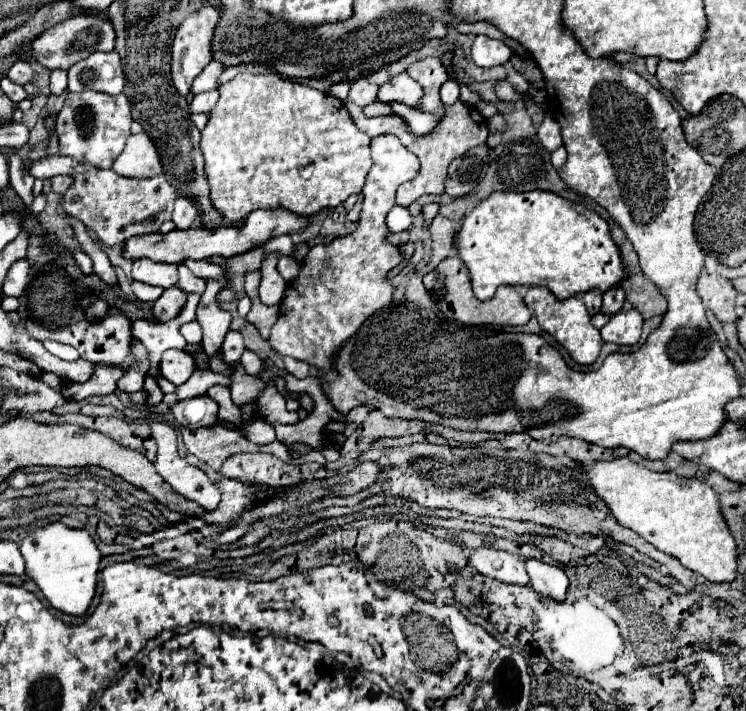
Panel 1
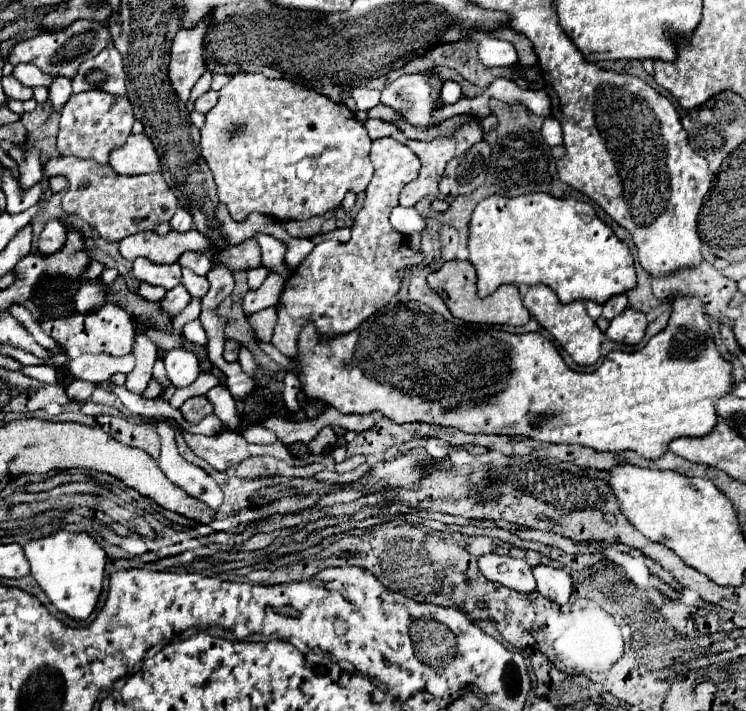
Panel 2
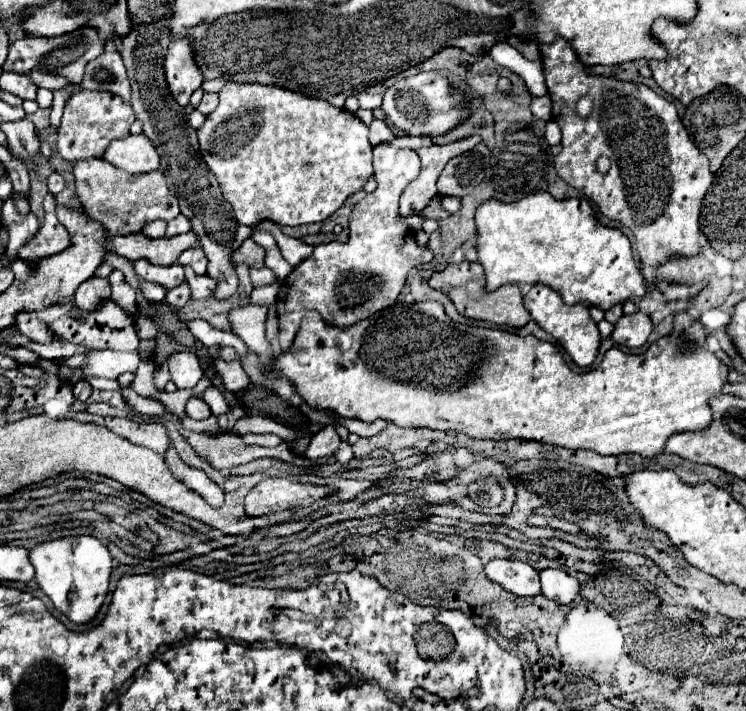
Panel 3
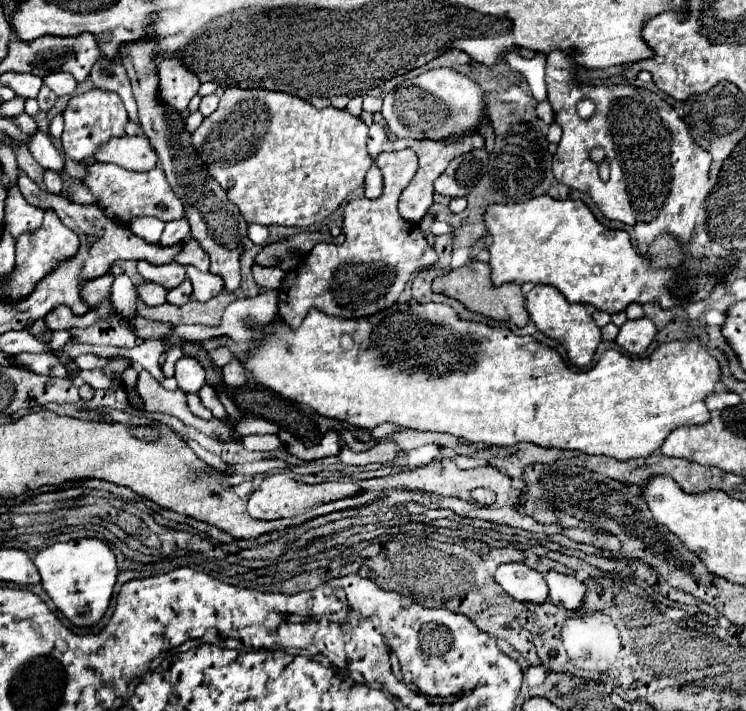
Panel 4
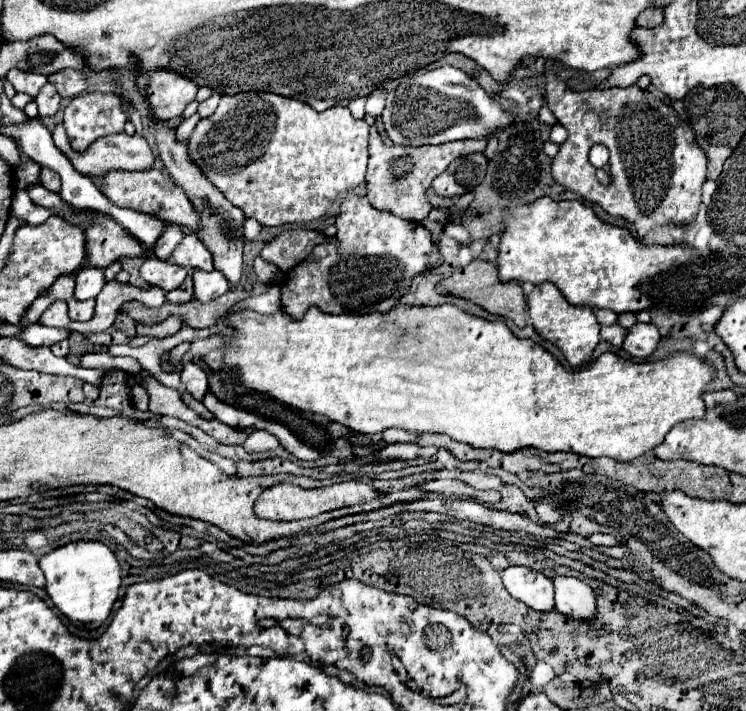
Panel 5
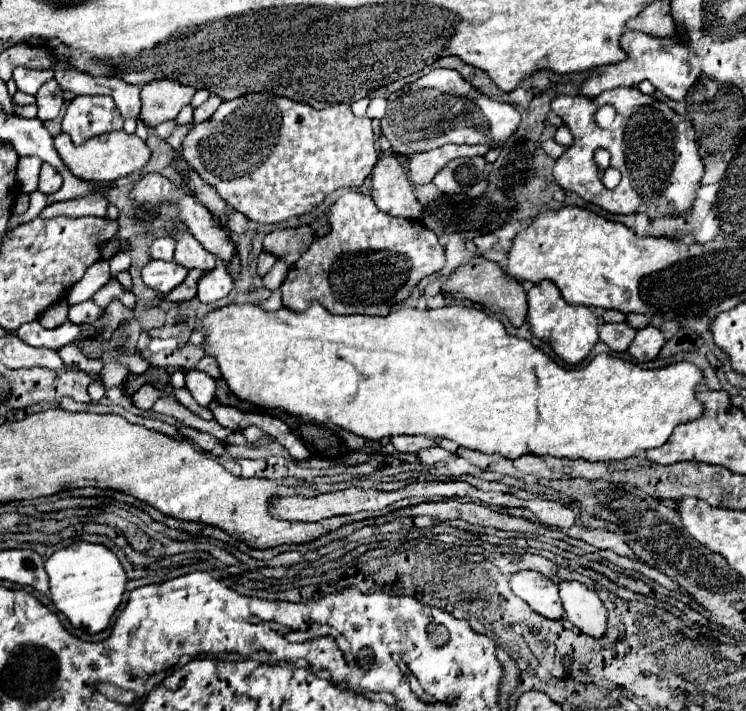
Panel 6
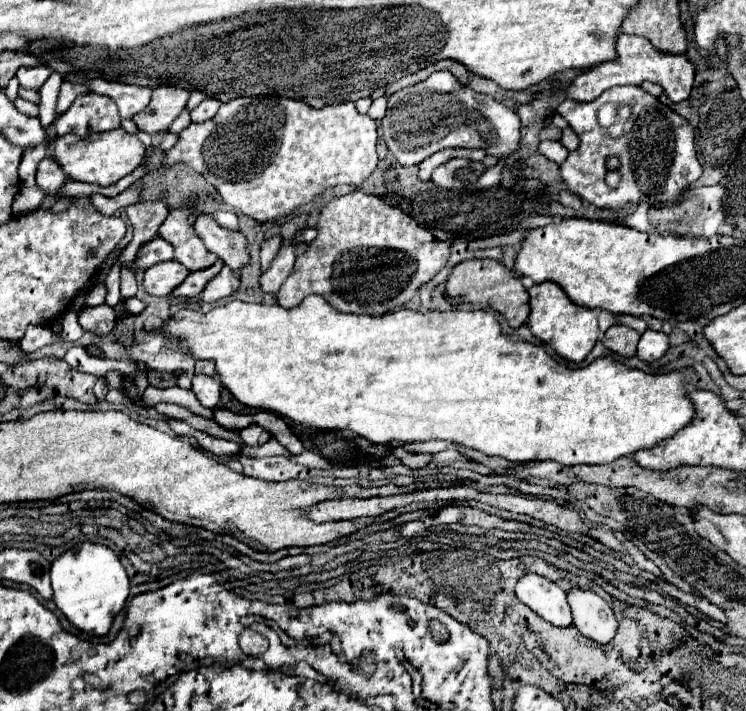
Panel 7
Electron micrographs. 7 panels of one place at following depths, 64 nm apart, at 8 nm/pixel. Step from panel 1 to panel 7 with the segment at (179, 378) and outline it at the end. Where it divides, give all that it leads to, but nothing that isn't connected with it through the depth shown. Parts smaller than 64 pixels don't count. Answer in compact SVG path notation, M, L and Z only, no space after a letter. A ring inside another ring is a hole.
M194 376L192 378L192 390L198 396L200 404L214 410L220 406L220 390L222 384L216 378L210 376Z

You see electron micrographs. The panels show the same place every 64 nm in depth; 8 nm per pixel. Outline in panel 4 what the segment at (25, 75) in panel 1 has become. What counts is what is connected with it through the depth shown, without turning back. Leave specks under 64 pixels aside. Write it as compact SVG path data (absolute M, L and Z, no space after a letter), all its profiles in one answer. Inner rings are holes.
M70 72L48 74L48 76L44 76L44 84L46 84L48 88L52 88L58 96L70 96L70 94L76 90L76 86L78 86L76 78L74 78Z

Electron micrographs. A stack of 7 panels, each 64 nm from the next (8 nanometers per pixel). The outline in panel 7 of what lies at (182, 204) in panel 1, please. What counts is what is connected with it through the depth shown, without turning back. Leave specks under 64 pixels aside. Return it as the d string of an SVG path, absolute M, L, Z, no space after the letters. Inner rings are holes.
M156 236L154 240L150 240L148 244L144 244L144 246L138 250L138 254L136 254L130 270L132 270L132 272L146 270L146 268L150 268L150 266L154 266L154 264L160 264L160 262L166 262L166 260L172 260L172 258L174 258L172 244L168 244L164 238Z

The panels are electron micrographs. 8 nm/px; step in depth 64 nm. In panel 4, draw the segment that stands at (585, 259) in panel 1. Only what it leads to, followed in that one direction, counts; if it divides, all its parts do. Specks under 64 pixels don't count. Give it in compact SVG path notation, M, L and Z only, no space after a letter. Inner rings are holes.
M536 196L520 204L498 204L488 208L486 212L486 228L490 236L494 238L490 250L490 268L492 268L492 282L504 284L504 282L516 282L516 284L552 284L556 286L568 302L580 302L590 304L598 310L604 310L608 314L616 314L626 310L630 304L648 304L656 302L662 308L674 308L704 300L712 294L712 290L718 284L726 284L726 272L724 268L716 266L710 258L698 260L698 258L684 258L682 268L654 268L650 264L648 256L642 256L632 248L630 236L624 230L610 230L602 226L596 216L590 212L590 208L582 200L554 200L550 196Z

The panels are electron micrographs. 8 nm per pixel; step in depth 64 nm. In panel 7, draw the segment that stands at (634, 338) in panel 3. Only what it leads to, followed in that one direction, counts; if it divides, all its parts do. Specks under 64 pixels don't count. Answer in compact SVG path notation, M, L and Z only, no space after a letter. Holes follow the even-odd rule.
M646 330L638 342L638 358L644 362L652 362L658 360L666 354L666 350L670 348L668 344L668 336L664 332L654 332L654 330Z

